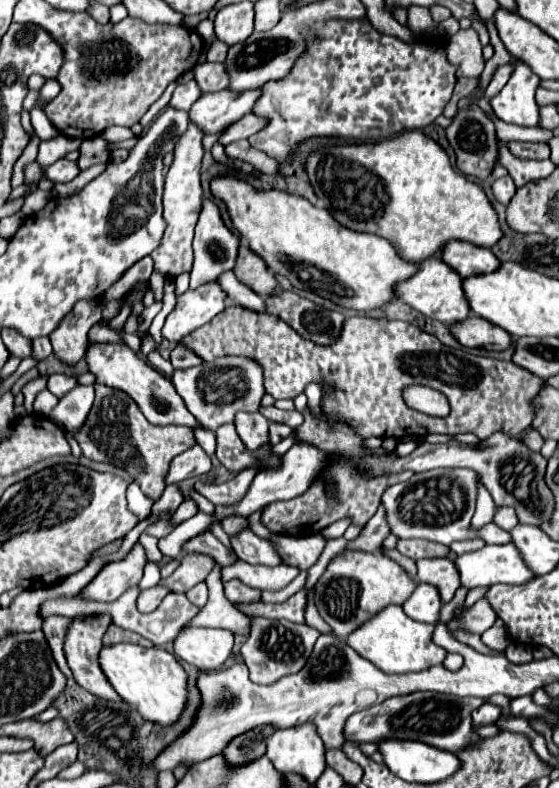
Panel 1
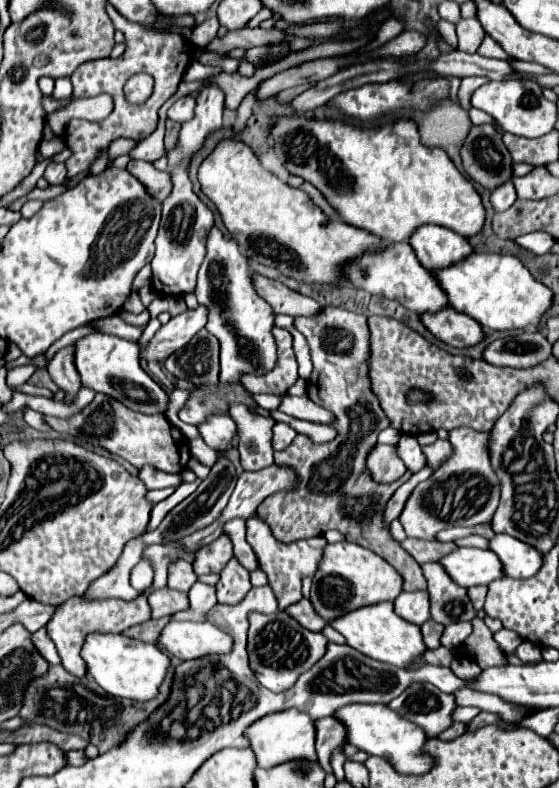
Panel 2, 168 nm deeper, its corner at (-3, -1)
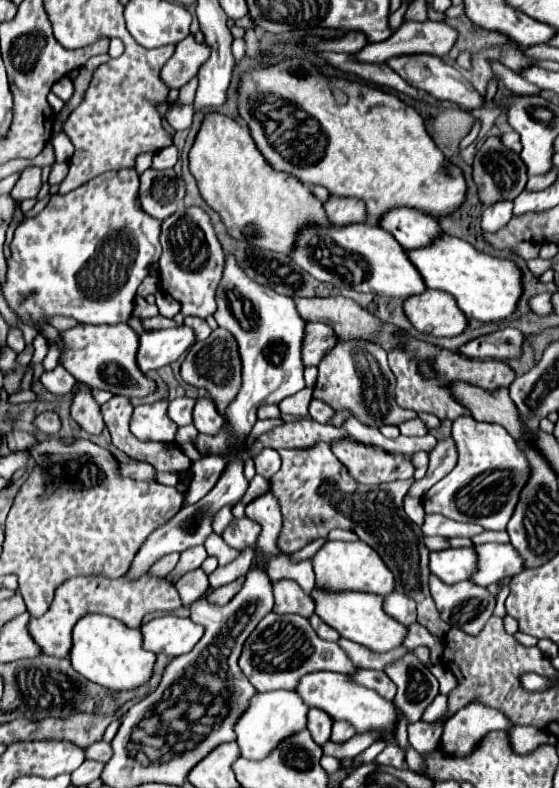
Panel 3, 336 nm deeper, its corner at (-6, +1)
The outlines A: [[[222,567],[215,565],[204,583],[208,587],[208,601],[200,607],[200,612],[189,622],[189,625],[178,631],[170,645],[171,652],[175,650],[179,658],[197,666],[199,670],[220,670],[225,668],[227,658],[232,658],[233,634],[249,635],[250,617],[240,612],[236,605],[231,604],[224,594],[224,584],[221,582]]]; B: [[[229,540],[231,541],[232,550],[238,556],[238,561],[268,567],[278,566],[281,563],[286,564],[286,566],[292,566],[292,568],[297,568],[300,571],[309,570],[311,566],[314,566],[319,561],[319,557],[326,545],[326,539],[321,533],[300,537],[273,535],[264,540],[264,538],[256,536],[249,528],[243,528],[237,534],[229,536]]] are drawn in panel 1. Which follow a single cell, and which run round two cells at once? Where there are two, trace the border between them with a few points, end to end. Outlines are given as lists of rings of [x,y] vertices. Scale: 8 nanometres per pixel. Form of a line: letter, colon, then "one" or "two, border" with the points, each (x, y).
A: two, border (189, 625), (217, 626), (228, 628), (234, 633)
B: two, border (268, 538), (275, 550), (280, 562)

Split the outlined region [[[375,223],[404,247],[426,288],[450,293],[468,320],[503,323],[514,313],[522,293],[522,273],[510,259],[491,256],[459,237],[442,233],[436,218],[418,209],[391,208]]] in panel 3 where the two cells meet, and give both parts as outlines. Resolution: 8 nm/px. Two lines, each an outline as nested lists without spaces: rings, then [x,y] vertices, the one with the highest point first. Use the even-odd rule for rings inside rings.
[[[406,207],[391,208],[375,223],[391,233],[405,250],[430,245],[442,232],[436,218]]]
[[[442,232],[432,244],[406,252],[426,288],[450,293],[468,320],[503,323],[514,313],[522,293],[522,273],[510,259],[491,256],[459,237]]]

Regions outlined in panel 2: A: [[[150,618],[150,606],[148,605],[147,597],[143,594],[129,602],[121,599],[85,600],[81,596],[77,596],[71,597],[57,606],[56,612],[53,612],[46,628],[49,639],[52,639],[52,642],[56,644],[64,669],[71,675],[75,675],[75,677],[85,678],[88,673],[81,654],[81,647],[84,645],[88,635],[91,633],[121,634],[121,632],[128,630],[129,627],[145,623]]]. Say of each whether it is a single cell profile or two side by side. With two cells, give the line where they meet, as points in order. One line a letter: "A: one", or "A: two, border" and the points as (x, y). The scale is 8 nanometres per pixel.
A: one

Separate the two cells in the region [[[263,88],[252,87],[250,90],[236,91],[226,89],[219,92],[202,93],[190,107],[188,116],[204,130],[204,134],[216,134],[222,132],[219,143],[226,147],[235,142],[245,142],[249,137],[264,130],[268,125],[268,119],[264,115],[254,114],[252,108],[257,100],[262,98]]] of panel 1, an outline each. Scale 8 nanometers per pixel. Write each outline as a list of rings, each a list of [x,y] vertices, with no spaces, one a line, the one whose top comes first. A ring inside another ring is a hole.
[[[262,87],[202,93],[193,103],[193,107],[190,107],[188,116],[204,130],[205,135],[224,132],[226,127],[252,111],[257,100],[262,98],[262,93]]]
[[[253,111],[248,112],[241,120],[226,127],[218,142],[224,147],[233,142],[245,142],[249,137],[264,130],[267,125],[268,119],[264,115],[254,114]]]

